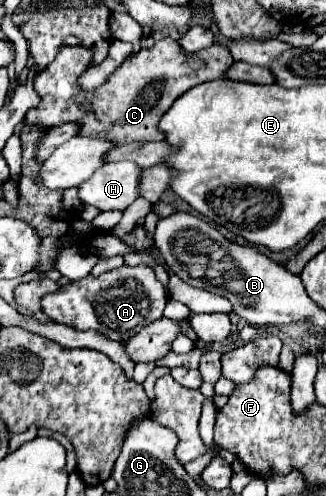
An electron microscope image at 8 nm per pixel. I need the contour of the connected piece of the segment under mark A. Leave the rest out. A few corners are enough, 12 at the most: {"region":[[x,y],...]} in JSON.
{"region":[[149,266],[89,274],[41,298],[53,322],[127,340],[163,318]]}

